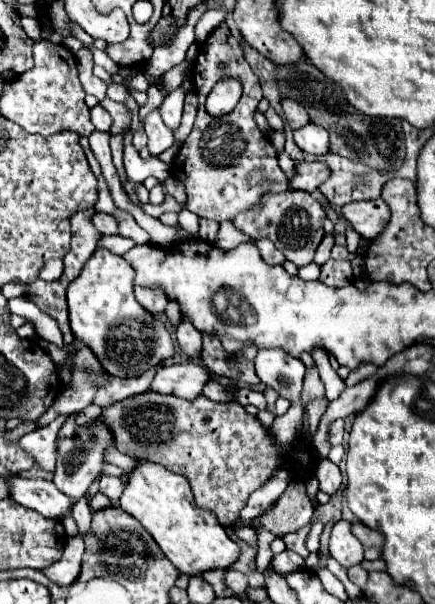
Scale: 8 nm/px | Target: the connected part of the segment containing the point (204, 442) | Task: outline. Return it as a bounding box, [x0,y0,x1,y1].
[98,391,314,527]

